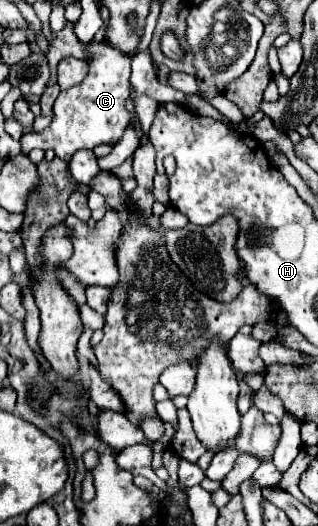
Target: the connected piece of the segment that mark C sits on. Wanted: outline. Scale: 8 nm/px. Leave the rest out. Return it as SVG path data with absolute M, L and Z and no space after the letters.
M104 41L84 43L84 49L88 53L90 67L86 79L68 91L60 91L54 103L54 121L48 129L22 137L24 155L32 149L52 149L60 159L69 162L78 149L94 149L100 143L114 145L128 127L130 113L126 109L126 101L130 95L128 77L132 57L116 53L116 49L112 49Z

